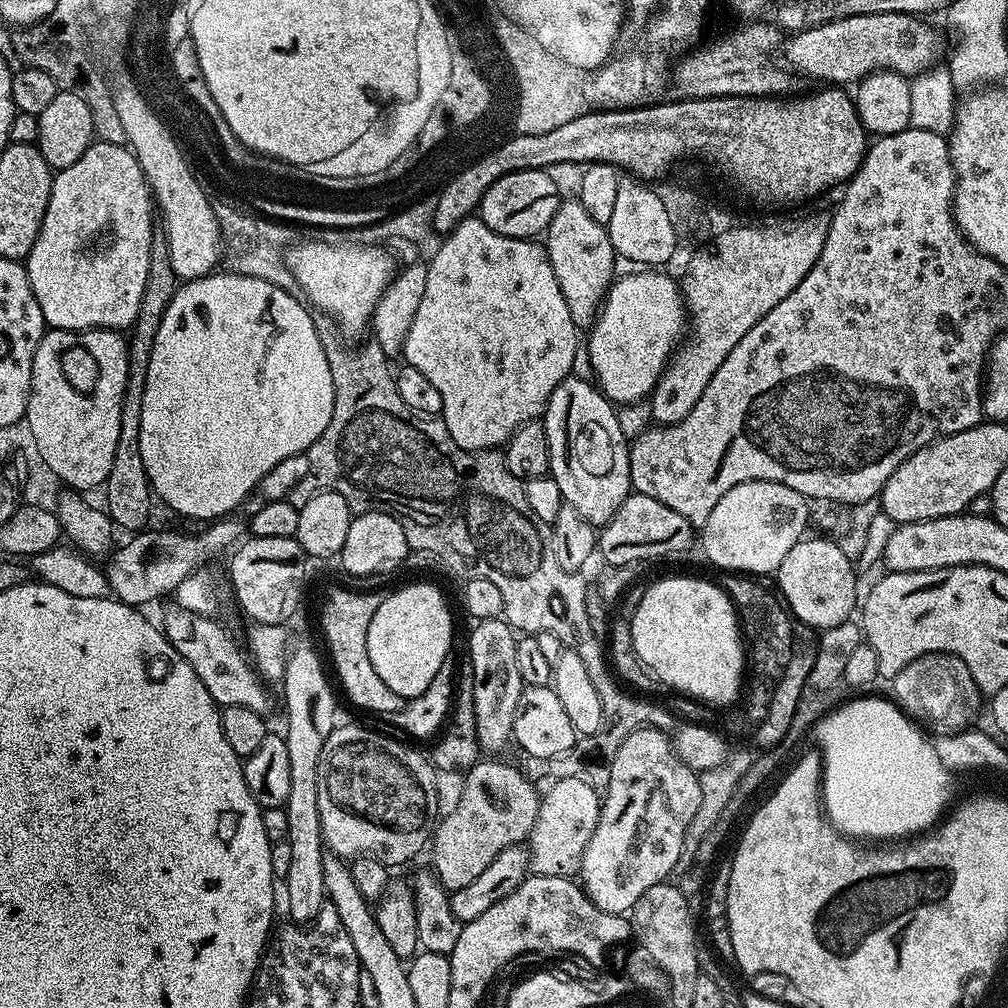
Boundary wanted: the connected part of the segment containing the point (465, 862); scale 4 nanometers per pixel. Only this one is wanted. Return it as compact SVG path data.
M481 758L463 777L464 785L460 788L460 797L452 808L452 813L435 825L430 836L430 852L432 848L431 871L446 890L455 890L462 886L470 886L502 850L512 845L527 841L530 830L534 826L534 818L538 818L538 806L541 793L512 764L503 764L500 758Z

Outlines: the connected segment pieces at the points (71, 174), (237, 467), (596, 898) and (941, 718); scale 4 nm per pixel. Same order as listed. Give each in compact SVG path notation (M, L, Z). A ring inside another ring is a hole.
M93 142L74 162L53 175L50 202L38 230L38 238L26 257L34 298L42 306L45 325L82 332L93 328L131 329L138 318L150 269L150 246L154 227L154 201L136 157L124 144Z
M217 270L197 280L185 280L176 289L161 325L154 337L153 352L150 354L148 373L145 375L145 392L142 394L141 443L143 465L146 468L151 491L169 508L180 516L189 516L200 522L215 522L237 511L236 507L259 489L260 483L283 459L307 453L308 447L326 430L334 414L336 387L330 378L330 362L322 350L313 313L303 303L296 301L293 293L282 290L262 278L244 276L231 270Z
M637 726L626 738L626 742L618 746L618 754L614 754L614 762L608 767L608 782L602 792L598 826L582 854L578 880L598 910L631 913L638 898L642 898L650 886L665 883L675 873L684 831L702 802L699 775L676 756L669 734L667 736L656 728L648 727Z
M932 653L915 659L893 677L892 684L898 706L927 731L932 730L933 735L969 729L982 701L982 693L970 674L968 664L956 655Z

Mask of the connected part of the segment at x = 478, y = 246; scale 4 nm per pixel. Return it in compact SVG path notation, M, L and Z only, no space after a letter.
M479 215L465 217L451 233L445 235L440 242L440 249L427 261L426 291L422 293L422 302L418 306L418 314L414 314L414 322L410 325L410 334L406 334L406 342L402 353L404 364L414 366L442 394L442 419L450 438L462 446L467 452L486 452L507 445L511 436L522 425L531 420L540 420L544 415L544 405L550 394L558 385L572 375L574 358L578 347L578 330L574 326L574 318L570 318L570 310L566 306L566 298L562 298L562 286L558 286L558 278L554 278L554 266L550 266L547 247L535 239L519 240L498 234L480 220Z

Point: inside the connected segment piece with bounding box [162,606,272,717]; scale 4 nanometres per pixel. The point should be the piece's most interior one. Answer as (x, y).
(205, 644)

